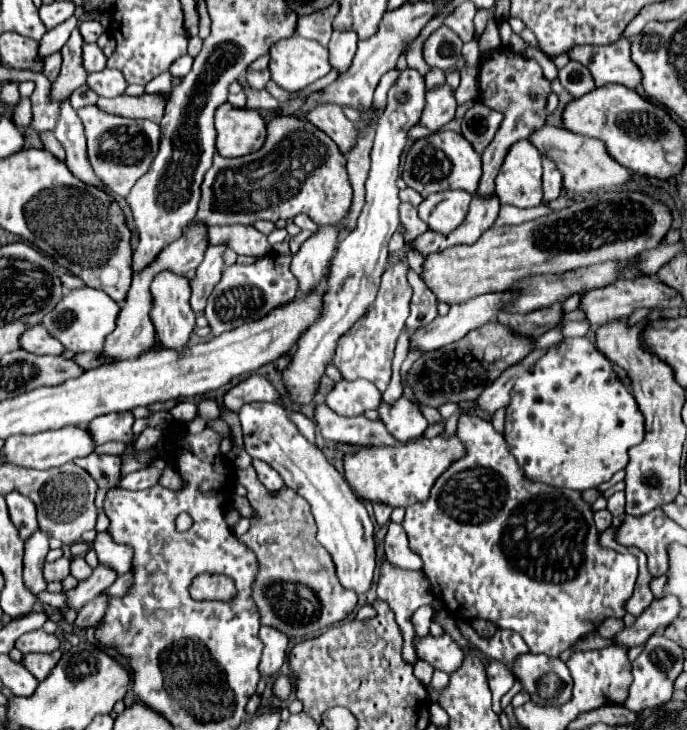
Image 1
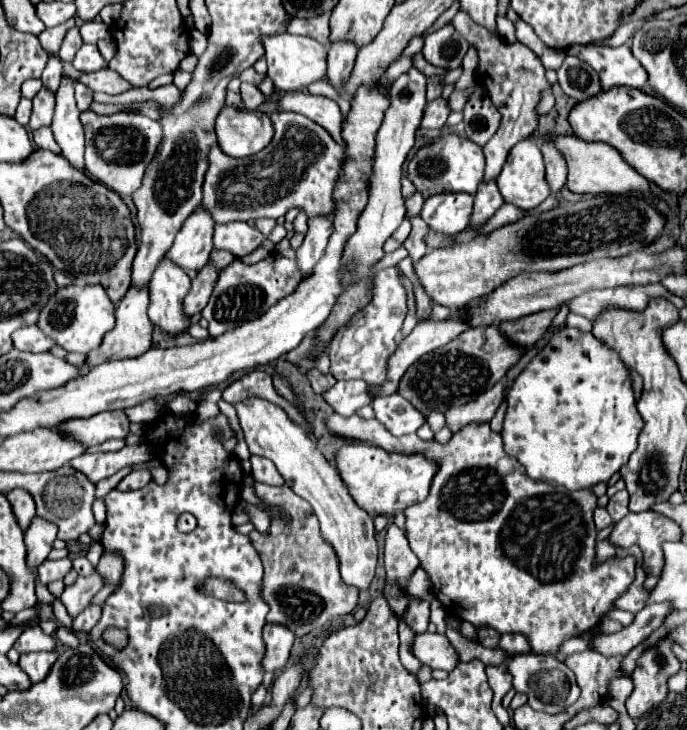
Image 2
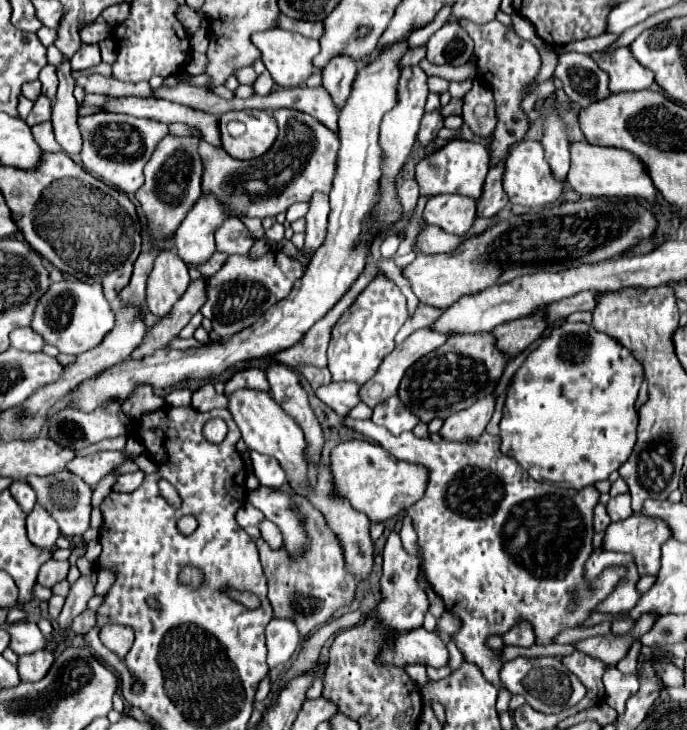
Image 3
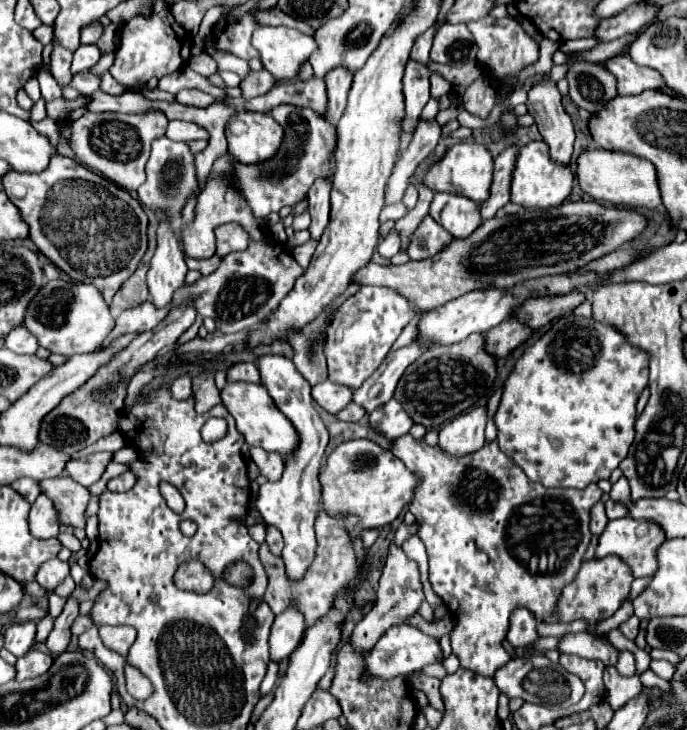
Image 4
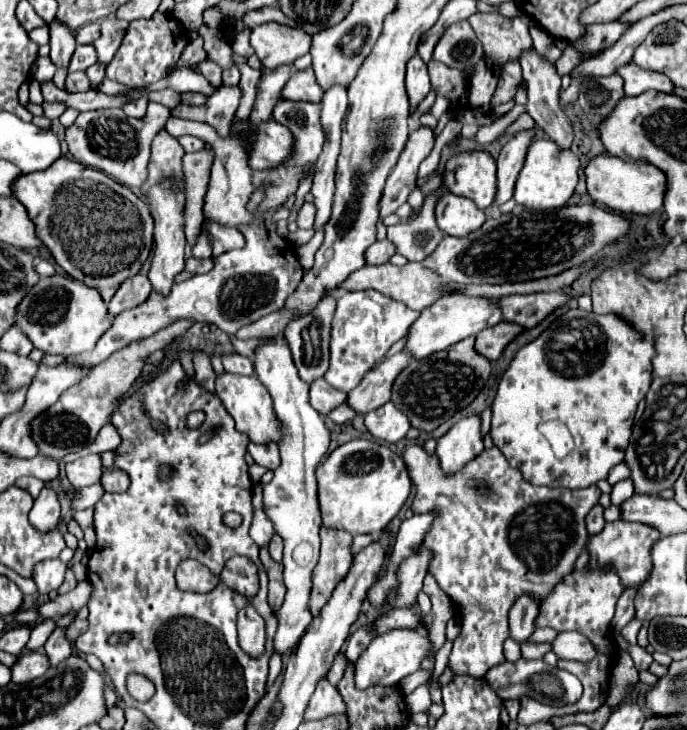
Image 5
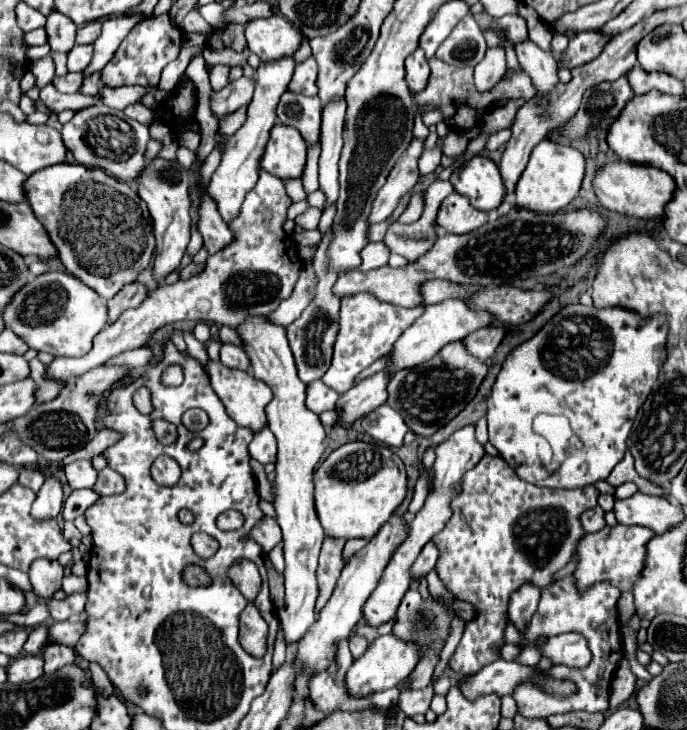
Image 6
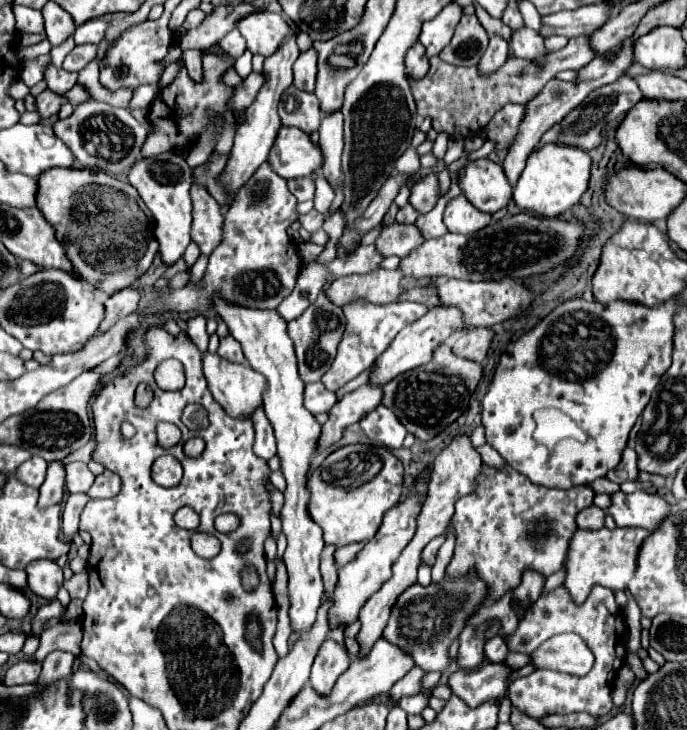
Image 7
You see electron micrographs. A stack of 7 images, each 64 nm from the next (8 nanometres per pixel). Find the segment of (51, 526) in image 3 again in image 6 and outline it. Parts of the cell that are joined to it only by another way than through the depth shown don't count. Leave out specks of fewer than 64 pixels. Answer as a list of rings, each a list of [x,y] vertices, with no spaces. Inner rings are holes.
[[[48,476],[44,486],[38,490],[38,498],[32,506],[32,516],[38,520],[48,520],[56,518],[62,510],[64,494],[62,494],[62,482],[56,476]]]

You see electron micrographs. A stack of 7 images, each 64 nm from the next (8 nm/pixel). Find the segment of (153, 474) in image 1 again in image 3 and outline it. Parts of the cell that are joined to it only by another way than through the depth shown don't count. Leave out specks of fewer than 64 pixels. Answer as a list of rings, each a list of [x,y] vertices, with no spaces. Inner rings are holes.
[[[138,470],[138,472],[132,472],[132,474],[124,474],[124,476],[118,476],[112,490],[114,492],[132,492],[136,490],[140,484],[142,484],[142,478],[144,478],[144,472]]]

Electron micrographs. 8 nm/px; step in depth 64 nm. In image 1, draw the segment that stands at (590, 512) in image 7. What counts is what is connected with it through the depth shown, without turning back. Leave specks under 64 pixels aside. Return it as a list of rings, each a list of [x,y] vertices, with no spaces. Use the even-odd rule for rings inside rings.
[[[598,510],[594,512],[594,522],[596,522],[598,532],[604,532],[612,524],[612,514],[608,510]]]

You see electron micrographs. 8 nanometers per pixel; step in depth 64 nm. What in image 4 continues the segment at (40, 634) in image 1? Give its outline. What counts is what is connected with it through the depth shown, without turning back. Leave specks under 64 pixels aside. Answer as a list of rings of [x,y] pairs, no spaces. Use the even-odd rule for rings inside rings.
[[[34,622],[12,624],[4,632],[4,648],[8,652],[12,652],[14,656],[24,656],[34,646],[34,636],[36,636],[36,624]]]

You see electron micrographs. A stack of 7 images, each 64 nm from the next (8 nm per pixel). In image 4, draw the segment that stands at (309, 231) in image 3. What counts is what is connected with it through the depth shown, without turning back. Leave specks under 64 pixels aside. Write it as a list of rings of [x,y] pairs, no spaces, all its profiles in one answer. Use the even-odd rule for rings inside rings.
[[[330,178],[316,180],[316,184],[312,184],[312,188],[308,190],[308,204],[310,204],[310,214],[312,214],[312,224],[308,230],[314,240],[320,240],[320,236],[328,224],[330,190],[332,190],[330,182],[332,182]]]

